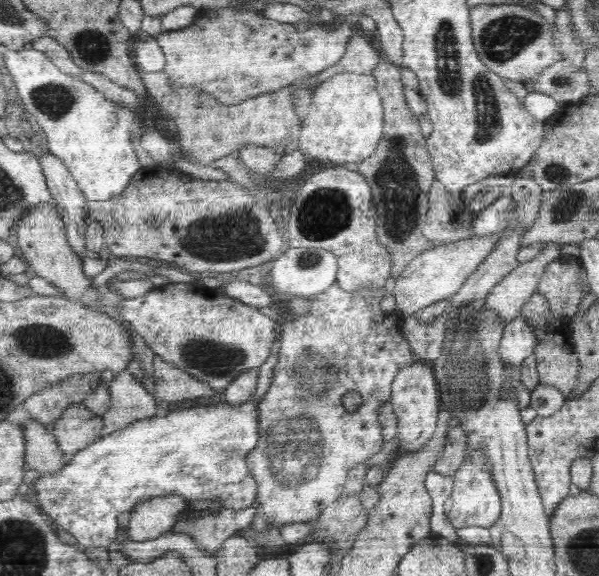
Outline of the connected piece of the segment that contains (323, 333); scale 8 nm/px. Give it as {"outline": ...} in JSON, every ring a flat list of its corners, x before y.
{"outline":[[335,283,327,288,326,291,310,297,310,309,302,315,291,313,288,318,283,318,281,324,280,351,278,360,272,372,272,382,269,389,259,401,259,433,260,440,258,446,246,456,246,464,249,471,255,477,257,483,257,502,260,503,260,509,267,516,267,525,272,524,279,530,287,523,304,523,311,519,316,519,322,510,335,503,340,495,343,494,343,488,348,472,357,464,365,463,373,455,381,452,384,444,382,427,377,420,379,408,390,402,391,384,399,372,399,368,405,368,407,364,415,363,416,356,410,347,409,341,403,334,402,317,397,316,395,312,386,312,381,309,381,300,385,298,385,287,371,287,370,289,357,289,356,291,345,291]]}

